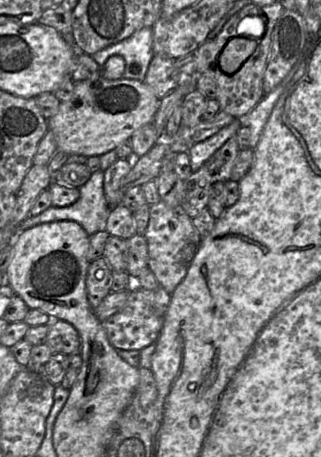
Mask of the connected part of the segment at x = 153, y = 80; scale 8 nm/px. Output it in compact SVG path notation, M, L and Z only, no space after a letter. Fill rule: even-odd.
M155 54L149 64L144 82L161 99L181 84L181 75L174 58Z

